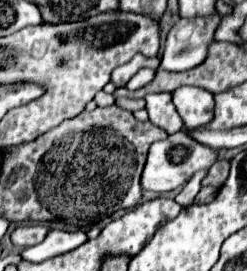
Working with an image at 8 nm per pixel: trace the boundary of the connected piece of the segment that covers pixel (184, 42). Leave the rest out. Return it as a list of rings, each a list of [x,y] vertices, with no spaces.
[[[220,16],[178,20],[168,32],[166,46],[160,58],[160,68],[170,72],[184,72],[198,66],[206,58],[208,44],[214,40],[218,20]]]

